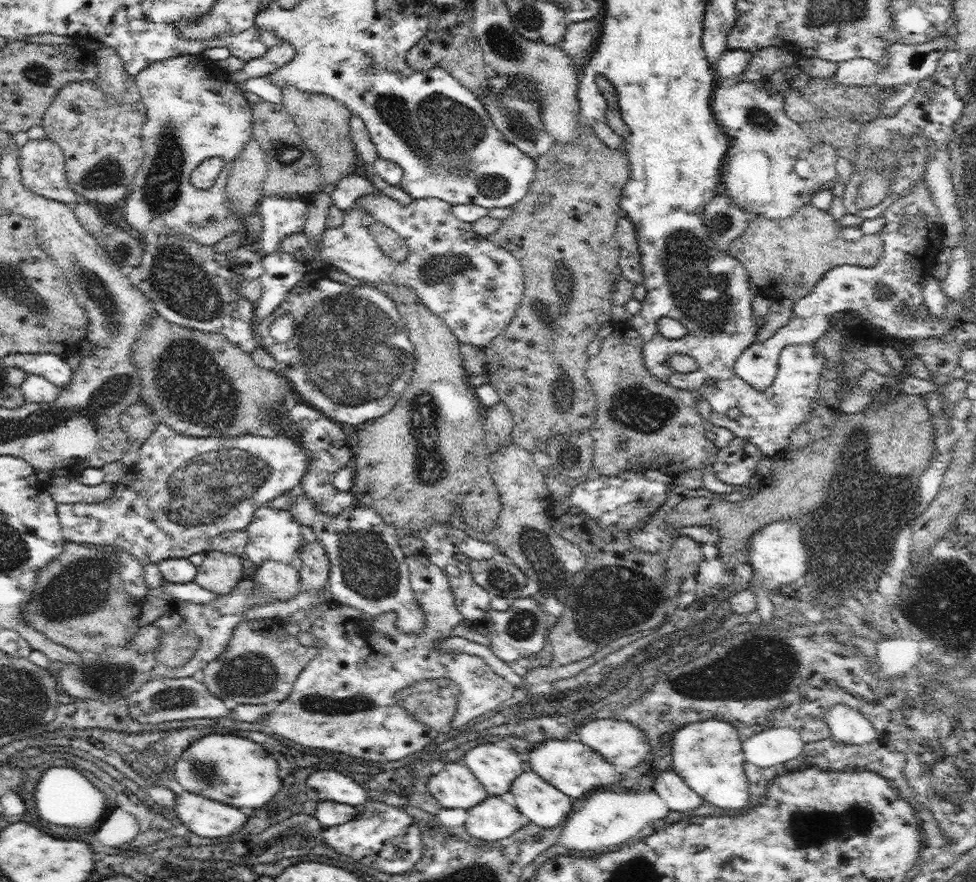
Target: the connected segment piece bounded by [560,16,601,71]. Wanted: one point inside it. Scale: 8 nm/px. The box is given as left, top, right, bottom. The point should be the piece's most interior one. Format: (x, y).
(580, 37)

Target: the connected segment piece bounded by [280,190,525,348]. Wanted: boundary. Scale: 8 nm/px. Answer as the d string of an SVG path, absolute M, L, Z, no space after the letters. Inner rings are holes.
M379 190L372 194L365 194L359 197L350 209L344 211L342 225L327 227L320 243L312 245L312 240L301 231L280 240L280 252L288 252L288 254L300 252L306 257L307 263L312 260L312 262L331 265L334 270L366 282L392 282L406 287L414 291L416 298L437 314L446 326L449 326L460 343L481 348L488 346L510 324L520 305L525 287L523 269L517 258L508 253L504 247L498 247L496 243L492 243L492 240L476 234L472 230L472 223L460 220L453 213L451 204L439 198L413 199L413 203L404 206ZM376 221L393 228L404 239L408 246L408 258L404 263L396 263L392 258L384 255L375 239L368 233L369 224Z

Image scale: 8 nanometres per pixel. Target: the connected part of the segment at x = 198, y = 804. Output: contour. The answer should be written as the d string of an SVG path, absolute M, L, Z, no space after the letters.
M190 792L177 795L174 814L198 836L222 838L244 828L249 812Z

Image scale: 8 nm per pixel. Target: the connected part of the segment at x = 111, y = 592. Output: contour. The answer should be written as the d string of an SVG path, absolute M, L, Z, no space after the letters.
M67 541L62 554L59 554L52 562L49 562L46 566L43 566L37 574L36 582L33 586L32 596L30 600L24 605L22 611L22 618L25 623L32 628L35 628L38 632L43 633L52 642L58 643L60 646L69 647L74 652L81 654L99 654L109 646L126 646L129 644L129 640L138 632L138 617L140 616L141 606L145 600L140 598L134 598L124 587L121 581L119 571L119 558L118 554L114 550L110 550L107 547L93 546L88 543L78 543Z

